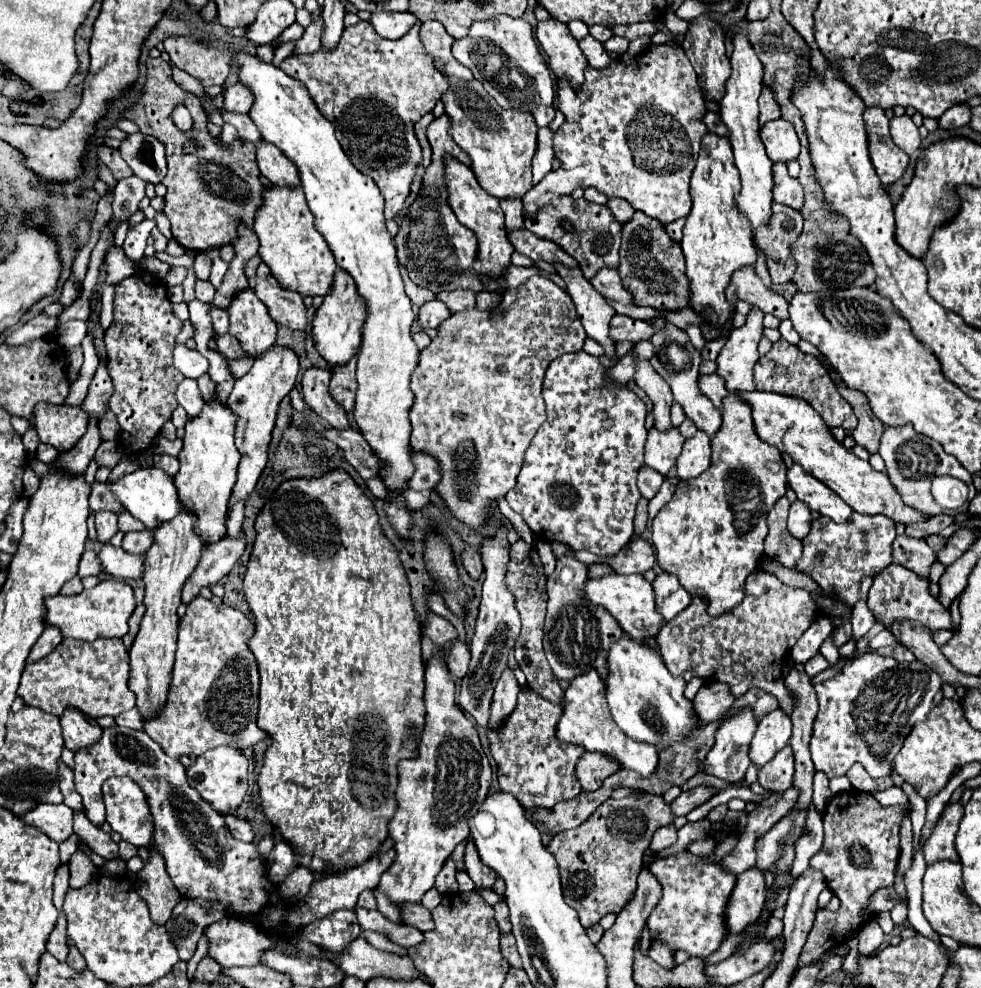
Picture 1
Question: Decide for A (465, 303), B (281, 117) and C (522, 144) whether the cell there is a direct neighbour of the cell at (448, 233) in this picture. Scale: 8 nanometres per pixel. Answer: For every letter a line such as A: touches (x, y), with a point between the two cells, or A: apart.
A: touches (457, 290)
B: touches (396, 251)
C: touches (455, 141)

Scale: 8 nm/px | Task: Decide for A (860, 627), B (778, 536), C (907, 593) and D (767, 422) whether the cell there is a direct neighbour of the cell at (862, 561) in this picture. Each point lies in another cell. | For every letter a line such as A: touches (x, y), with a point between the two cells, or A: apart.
A: touches (859, 587)
B: touches (802, 554)
C: touches (882, 569)
D: touches (877, 513)

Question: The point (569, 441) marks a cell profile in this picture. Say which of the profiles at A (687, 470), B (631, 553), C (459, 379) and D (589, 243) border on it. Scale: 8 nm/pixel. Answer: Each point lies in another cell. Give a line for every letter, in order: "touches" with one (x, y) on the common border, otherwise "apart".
A: apart
B: touches (619, 550)
C: touches (545, 414)
D: apart

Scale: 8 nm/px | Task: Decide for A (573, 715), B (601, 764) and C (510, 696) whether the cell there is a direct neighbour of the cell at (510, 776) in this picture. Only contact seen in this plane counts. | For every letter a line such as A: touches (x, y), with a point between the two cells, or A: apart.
A: touches (557, 725)
B: touches (575, 776)
C: touches (507, 716)

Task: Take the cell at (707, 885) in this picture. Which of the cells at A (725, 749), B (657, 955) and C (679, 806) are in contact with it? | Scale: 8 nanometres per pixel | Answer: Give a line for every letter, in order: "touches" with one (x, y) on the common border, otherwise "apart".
A: apart
B: touches (664, 946)
C: apart

